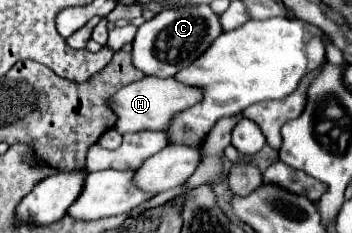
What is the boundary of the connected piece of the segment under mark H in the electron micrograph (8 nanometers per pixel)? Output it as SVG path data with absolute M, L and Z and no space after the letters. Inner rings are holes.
M144 77L136 83L122 87L116 93L116 97L110 99L110 107L118 115L114 129L122 135L124 133L136 133L136 131L162 131L164 127L168 127L172 123L172 117L176 117L176 113L180 113L180 111L184 111L184 109L188 109L200 101L202 101L202 89L200 87L184 85L184 83L176 81L174 77L170 77L170 79Z

